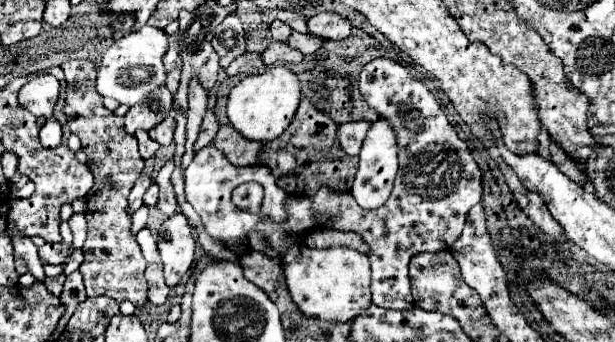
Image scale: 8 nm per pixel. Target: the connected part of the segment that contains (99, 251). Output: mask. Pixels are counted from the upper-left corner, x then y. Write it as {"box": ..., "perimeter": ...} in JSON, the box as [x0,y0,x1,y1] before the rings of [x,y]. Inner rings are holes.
{"box":[61,59,147,309],"perimeter":[[[73,59],[61,65],[67,81],[67,101],[65,115],[69,119],[71,133],[81,139],[83,153],[87,155],[87,165],[95,177],[95,183],[85,195],[87,201],[87,239],[83,245],[85,261],[79,271],[87,289],[87,297],[107,295],[117,303],[131,301],[141,309],[147,299],[147,281],[143,277],[145,259],[141,249],[131,233],[131,213],[127,211],[127,197],[137,177],[143,171],[143,159],[137,149],[135,135],[125,135],[123,119],[115,117],[109,109],[103,107],[103,97],[95,89],[97,69],[87,59]]]}

